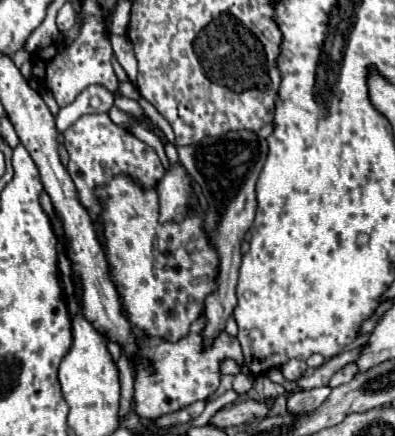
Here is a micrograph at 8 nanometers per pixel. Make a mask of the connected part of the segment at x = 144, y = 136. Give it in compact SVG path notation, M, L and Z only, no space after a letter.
M136 124L135 126L129 128L129 132L139 138L141 141L145 142L147 145L151 146L159 156L164 169L167 170L167 168L169 168L169 162L165 154L164 146L153 132L149 131L140 124Z

